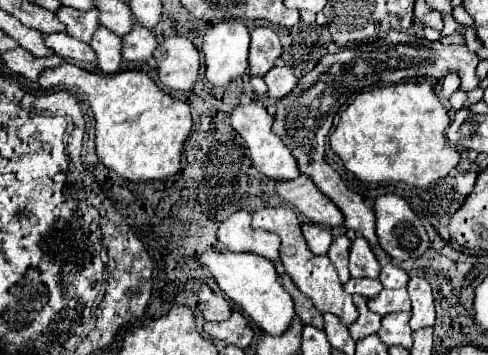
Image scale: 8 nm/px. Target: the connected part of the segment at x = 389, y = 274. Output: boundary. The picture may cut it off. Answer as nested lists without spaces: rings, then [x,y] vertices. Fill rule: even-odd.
[[[388,263],[382,267],[382,273],[380,273],[380,281],[384,287],[388,289],[402,289],[408,285],[408,275],[406,271],[402,271],[400,267]]]

